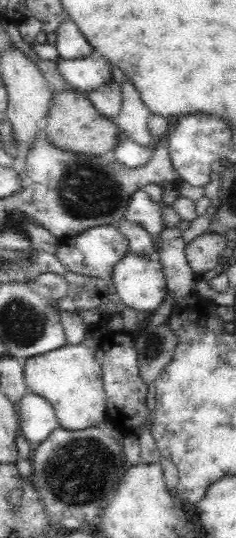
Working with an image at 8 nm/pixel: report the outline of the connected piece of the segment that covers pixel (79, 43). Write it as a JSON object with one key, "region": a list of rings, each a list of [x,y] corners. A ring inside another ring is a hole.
{"region":[[[72,19],[60,23],[56,36],[55,46],[62,59],[90,57],[94,52],[94,48]]]}

